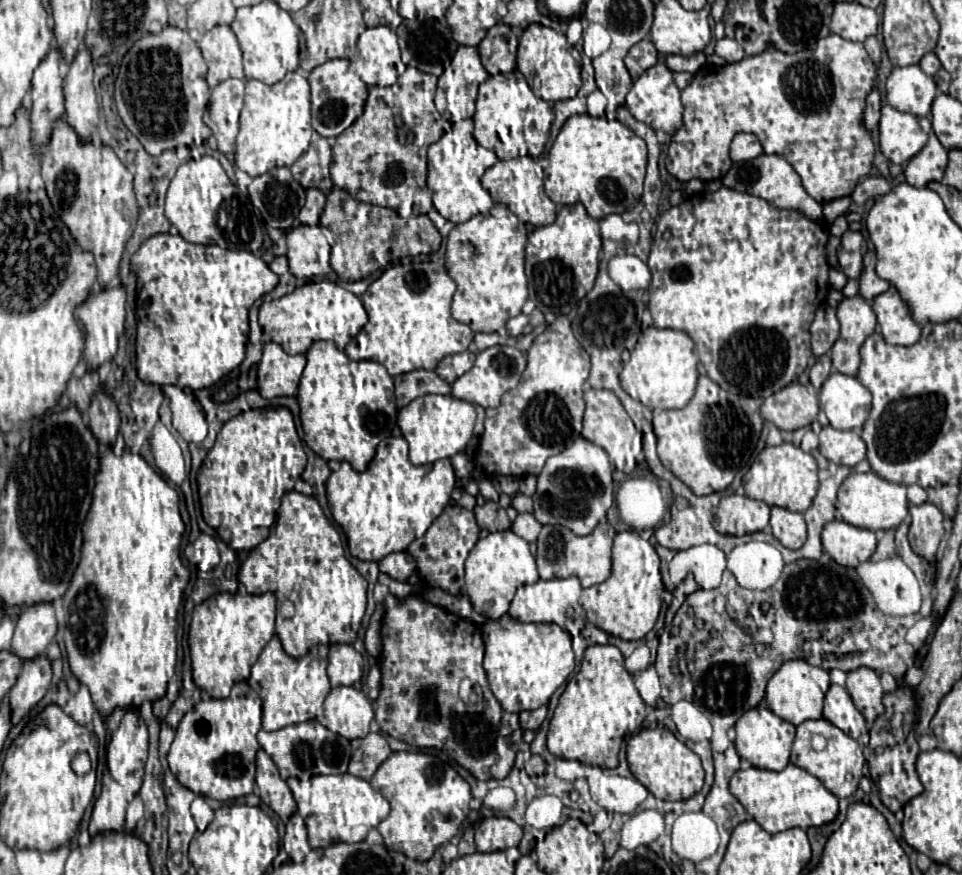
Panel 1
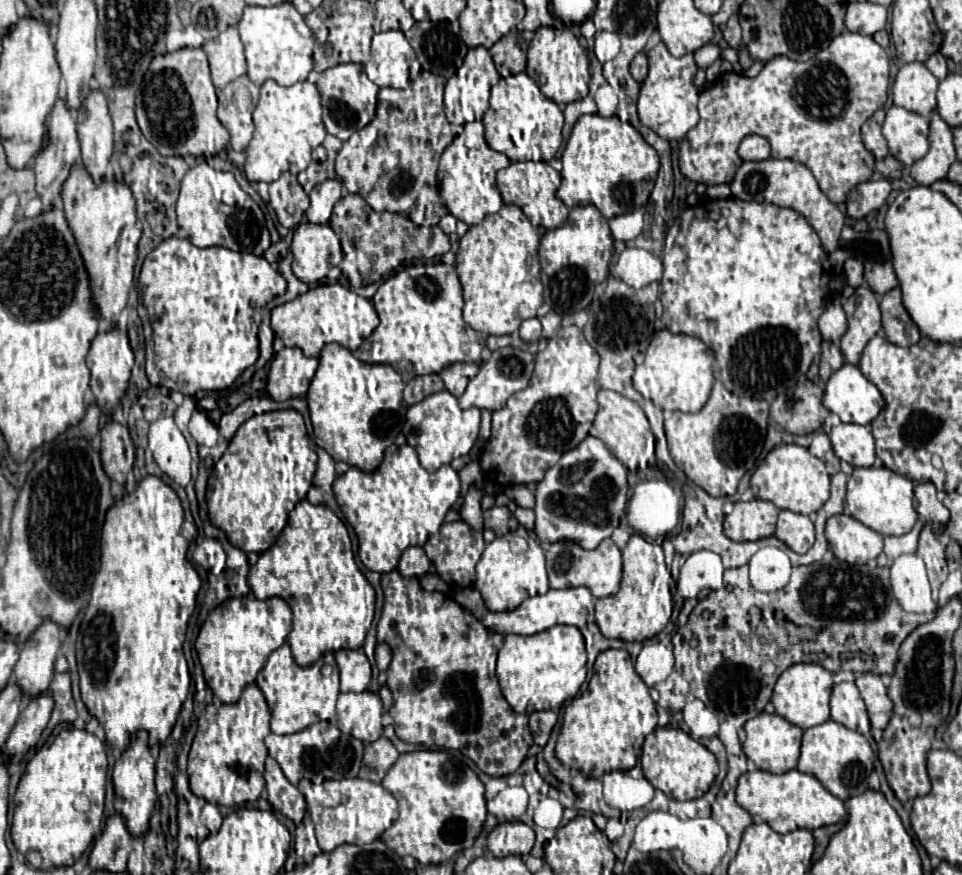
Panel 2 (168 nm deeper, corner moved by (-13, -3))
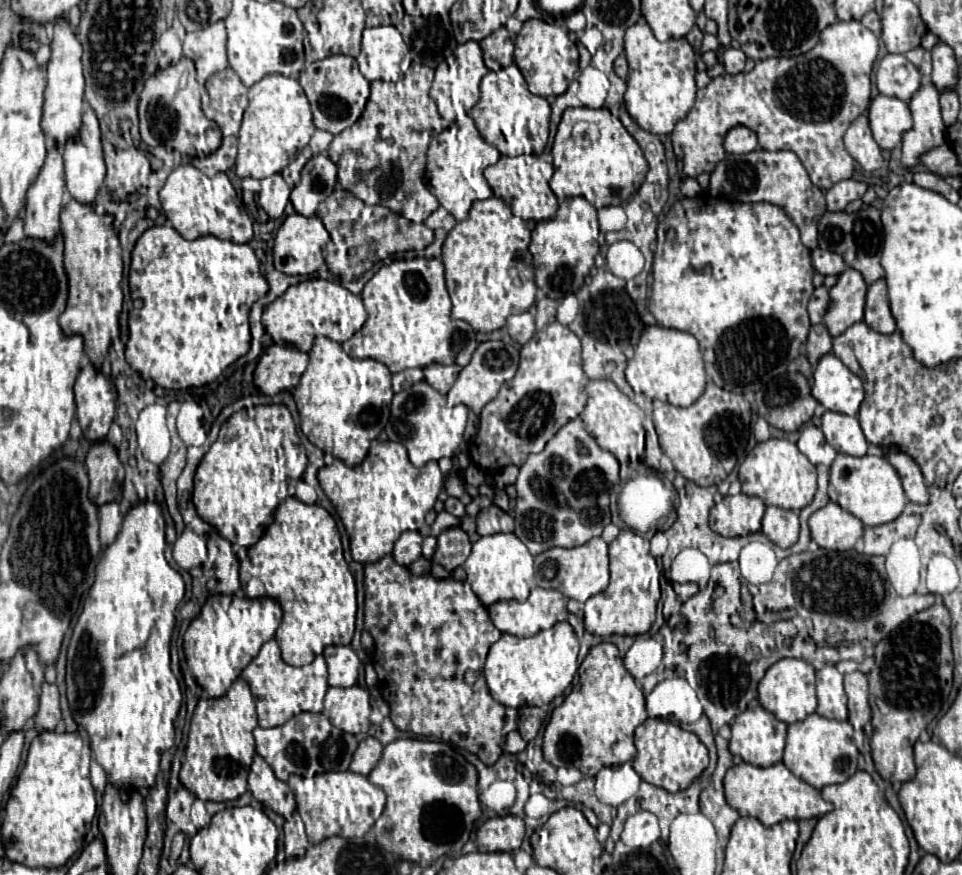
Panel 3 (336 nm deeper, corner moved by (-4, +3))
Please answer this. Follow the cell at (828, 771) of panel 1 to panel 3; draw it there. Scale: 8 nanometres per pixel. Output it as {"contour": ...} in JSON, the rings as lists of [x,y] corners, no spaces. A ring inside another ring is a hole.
{"contour":[[[818,713],[808,715],[802,721],[788,725],[784,765],[808,785],[822,789],[826,785],[844,783],[858,771],[858,749],[854,745],[854,729],[848,721],[836,721],[820,717]]]}

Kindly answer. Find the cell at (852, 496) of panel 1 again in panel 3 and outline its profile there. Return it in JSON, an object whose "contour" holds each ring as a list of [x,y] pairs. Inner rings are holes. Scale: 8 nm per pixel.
{"contour":[[[838,453],[830,467],[830,483],[838,493],[838,505],[858,517],[866,527],[884,525],[894,521],[906,507],[906,495],[902,489],[900,475],[886,457],[852,457]]]}

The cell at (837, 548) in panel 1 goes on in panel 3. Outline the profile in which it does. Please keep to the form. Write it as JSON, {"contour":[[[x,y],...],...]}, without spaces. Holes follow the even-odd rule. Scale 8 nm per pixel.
{"contour":[[[830,501],[824,509],[818,509],[810,521],[810,533],[812,539],[832,551],[848,551],[854,549],[854,545],[864,535],[864,525],[858,517],[844,511],[838,503]]]}

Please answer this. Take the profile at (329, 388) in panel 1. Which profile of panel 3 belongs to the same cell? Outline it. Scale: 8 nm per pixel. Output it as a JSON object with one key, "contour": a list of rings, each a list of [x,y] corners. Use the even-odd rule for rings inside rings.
{"contour":[[[316,337],[310,351],[310,363],[294,387],[294,401],[300,413],[302,433],[324,453],[332,453],[346,465],[360,465],[364,461],[370,443],[380,435],[390,417],[392,373],[388,367],[374,359],[352,359],[344,353],[342,345]]]}

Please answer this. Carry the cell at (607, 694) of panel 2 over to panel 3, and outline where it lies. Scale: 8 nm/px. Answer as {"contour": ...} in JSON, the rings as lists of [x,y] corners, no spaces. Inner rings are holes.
{"contour":[[[598,643],[594,645],[586,659],[582,661],[580,669],[580,691],[572,691],[560,707],[552,711],[552,717],[544,729],[544,759],[554,767],[576,767],[586,777],[594,777],[602,767],[608,765],[622,765],[636,755],[634,747],[634,729],[648,719],[644,693],[636,685],[634,677],[626,671],[622,657],[618,655],[616,645],[612,643]]]}

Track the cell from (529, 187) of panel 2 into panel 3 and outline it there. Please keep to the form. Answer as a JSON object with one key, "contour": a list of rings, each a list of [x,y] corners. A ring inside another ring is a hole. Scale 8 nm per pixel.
{"contour":[[[536,154],[518,155],[518,157],[500,157],[500,161],[496,165],[490,165],[484,171],[484,177],[488,181],[488,185],[492,187],[496,197],[502,197],[512,213],[516,213],[518,217],[522,217],[524,221],[546,221],[556,217],[558,211],[558,201],[556,195],[552,193],[552,189],[548,187],[548,181],[554,173],[554,167],[540,156]]]}

